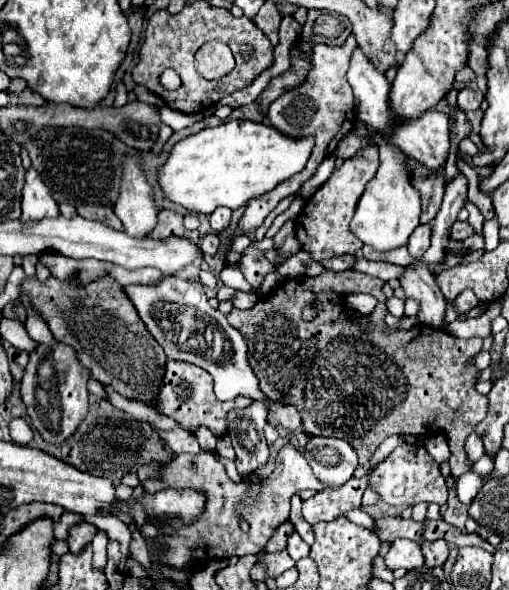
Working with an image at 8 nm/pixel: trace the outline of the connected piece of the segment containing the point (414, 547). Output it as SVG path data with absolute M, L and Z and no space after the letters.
M394 539L390 551L384 559L386 559L386 567L390 571L400 569L400 567L410 571L410 569L418 569L424 565L420 543L414 543L408 539Z

